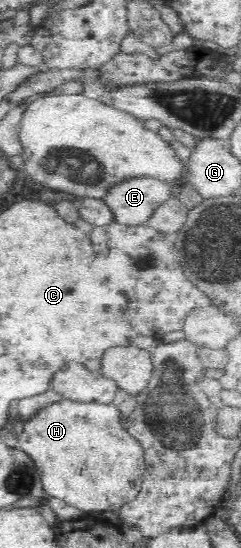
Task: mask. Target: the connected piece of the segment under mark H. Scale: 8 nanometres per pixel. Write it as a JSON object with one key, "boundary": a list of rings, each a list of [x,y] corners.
{"boundary":[[[57,400],[44,406],[43,410],[35,411],[27,422],[19,425],[16,437],[17,446],[31,455],[39,468],[47,494],[87,510],[85,514],[99,515],[101,510],[113,510],[139,492],[143,450],[123,428],[117,408],[97,402],[77,404]]]}

